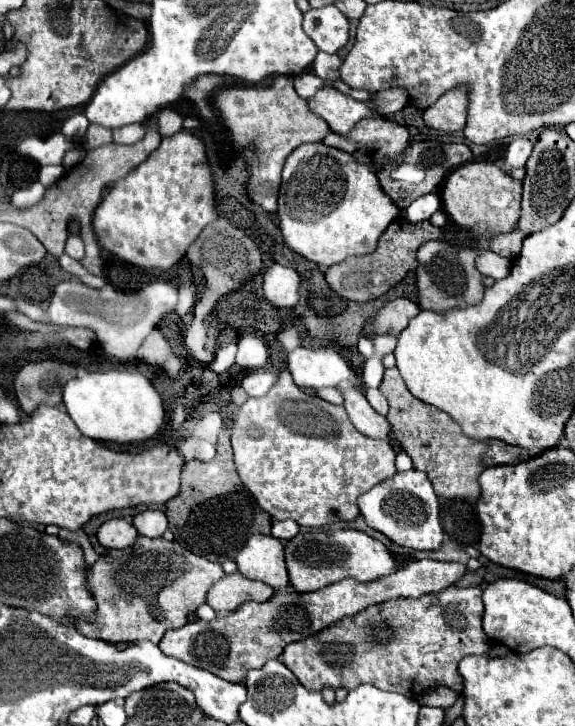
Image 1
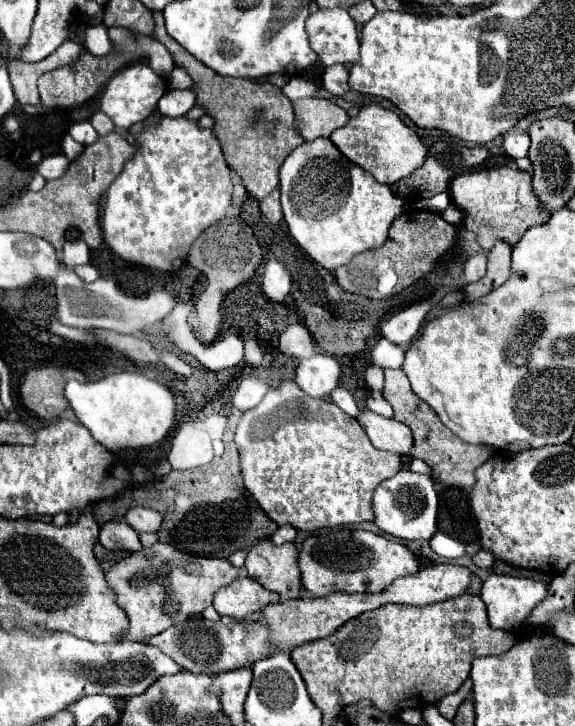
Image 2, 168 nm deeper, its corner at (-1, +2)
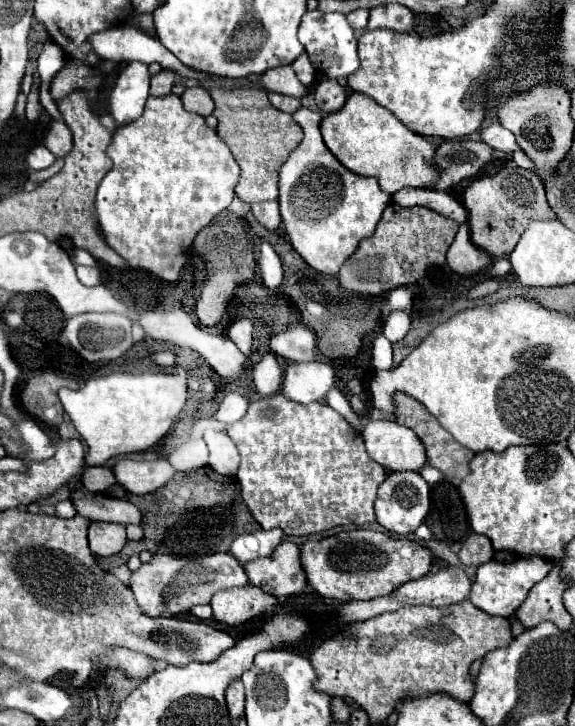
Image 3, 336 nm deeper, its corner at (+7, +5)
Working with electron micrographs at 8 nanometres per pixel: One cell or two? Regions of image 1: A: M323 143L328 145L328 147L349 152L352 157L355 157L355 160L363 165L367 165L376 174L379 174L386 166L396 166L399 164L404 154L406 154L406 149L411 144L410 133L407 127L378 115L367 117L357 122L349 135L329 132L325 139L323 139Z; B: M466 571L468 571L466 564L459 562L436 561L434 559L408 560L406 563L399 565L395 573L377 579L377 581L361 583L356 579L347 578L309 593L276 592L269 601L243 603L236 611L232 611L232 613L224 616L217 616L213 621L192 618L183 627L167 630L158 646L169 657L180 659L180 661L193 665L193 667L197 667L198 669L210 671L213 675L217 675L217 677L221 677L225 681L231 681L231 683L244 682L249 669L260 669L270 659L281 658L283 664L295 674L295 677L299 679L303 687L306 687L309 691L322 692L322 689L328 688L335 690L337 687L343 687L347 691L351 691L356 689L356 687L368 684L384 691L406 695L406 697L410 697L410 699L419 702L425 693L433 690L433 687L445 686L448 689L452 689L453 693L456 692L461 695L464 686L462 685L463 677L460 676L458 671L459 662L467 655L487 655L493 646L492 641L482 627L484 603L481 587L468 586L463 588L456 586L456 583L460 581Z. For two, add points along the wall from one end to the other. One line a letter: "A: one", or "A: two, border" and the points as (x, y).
A: one
B: two, border (455, 585), (417, 598), (397, 597), (370, 604), (314, 634), (291, 642), (280, 657)

